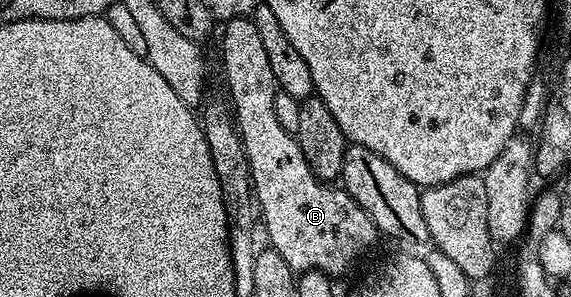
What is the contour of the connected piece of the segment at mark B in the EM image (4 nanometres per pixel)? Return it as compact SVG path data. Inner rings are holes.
M247 16L229 19L222 28L223 74L227 77L227 90L231 93L229 105L249 160L251 184L261 215L262 229L267 229L267 238L271 241L268 242L270 249L281 252L285 264L289 264L293 271L319 270L332 276L343 274L374 244L375 237L380 237L381 232L375 227L375 221L367 215L365 208L361 208L357 200L347 195L346 190L313 173L301 152L298 137L281 128L277 121L277 112L273 112L277 89L273 67L269 65L269 55L261 45L261 36L257 33L254 20Z

